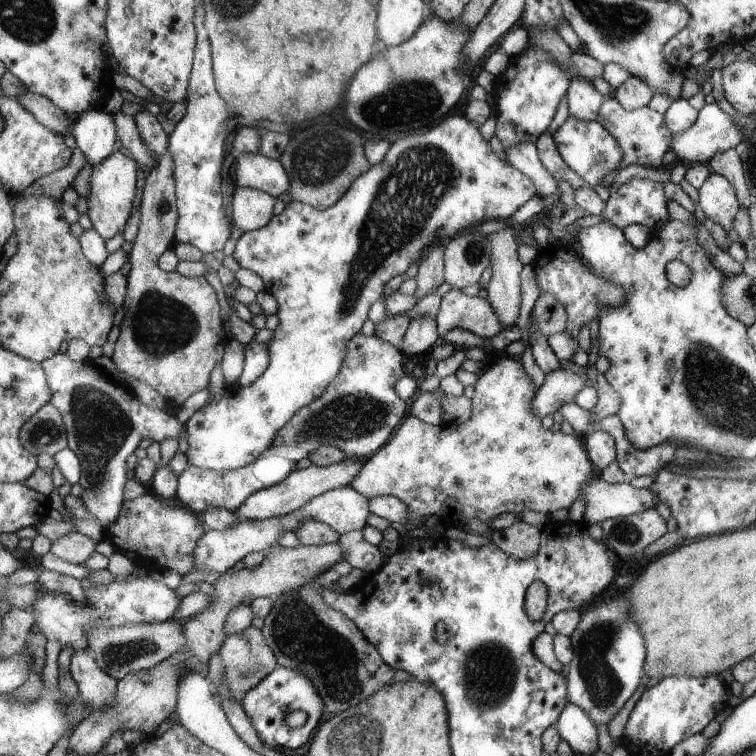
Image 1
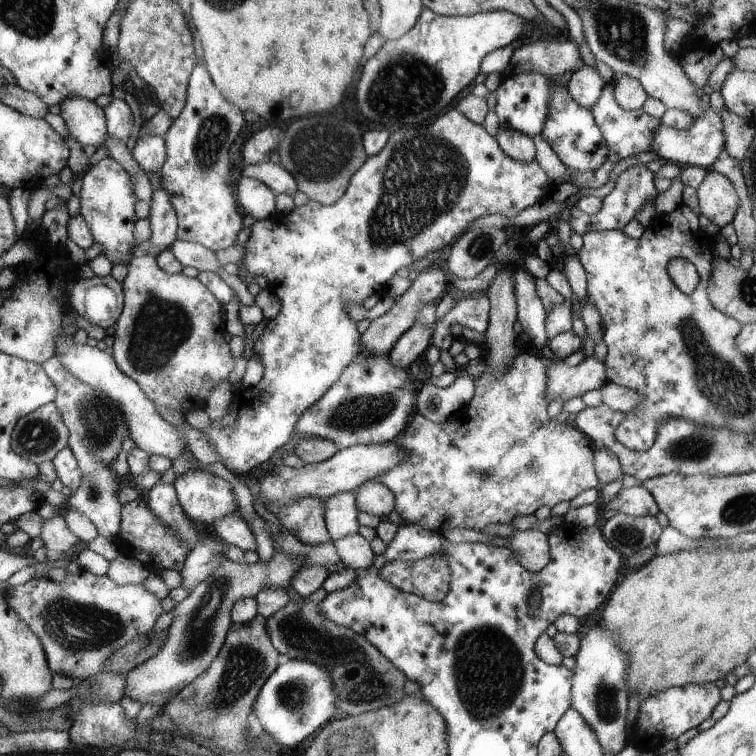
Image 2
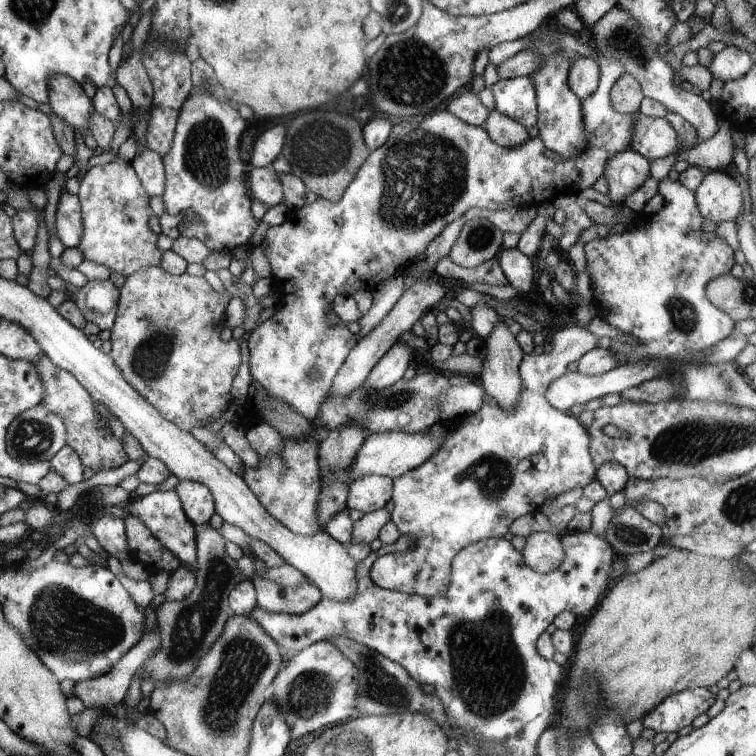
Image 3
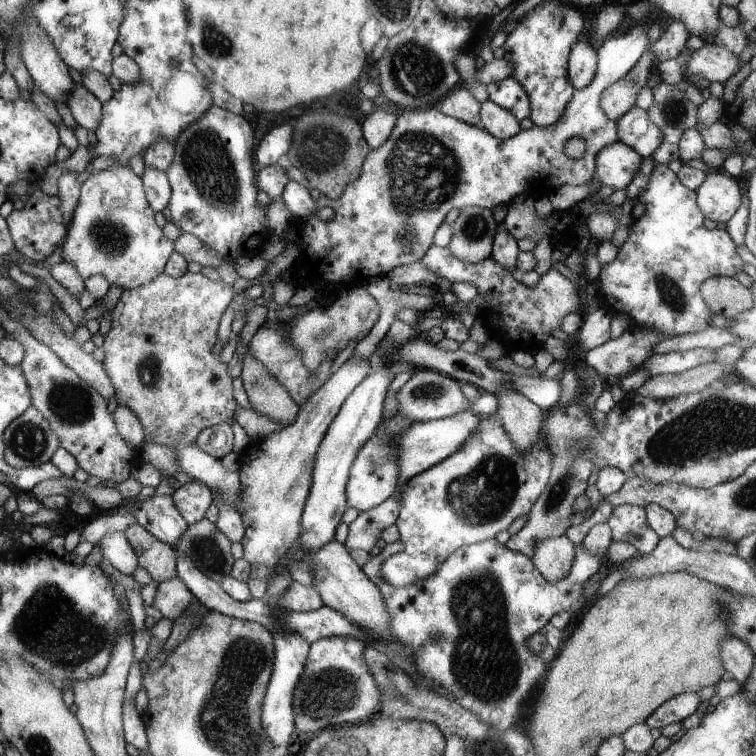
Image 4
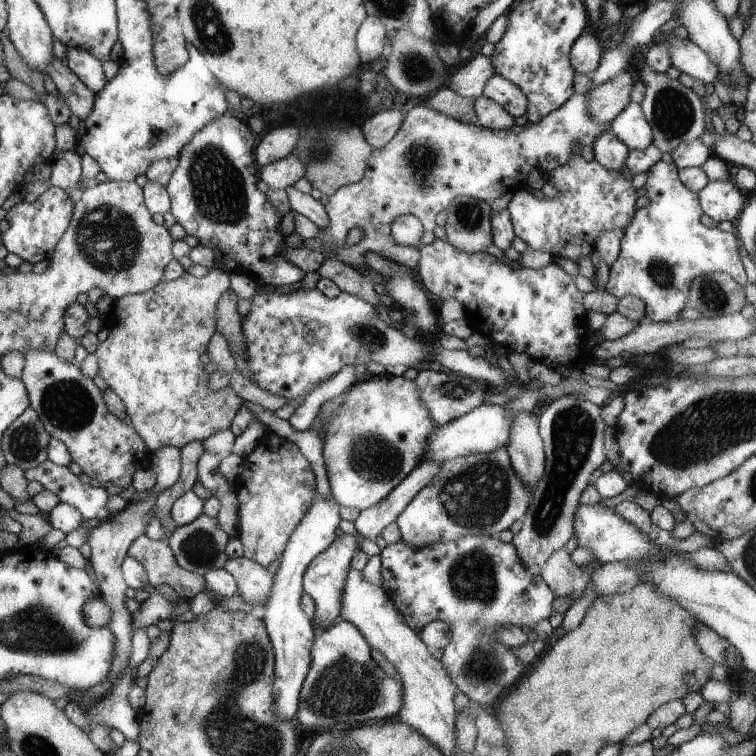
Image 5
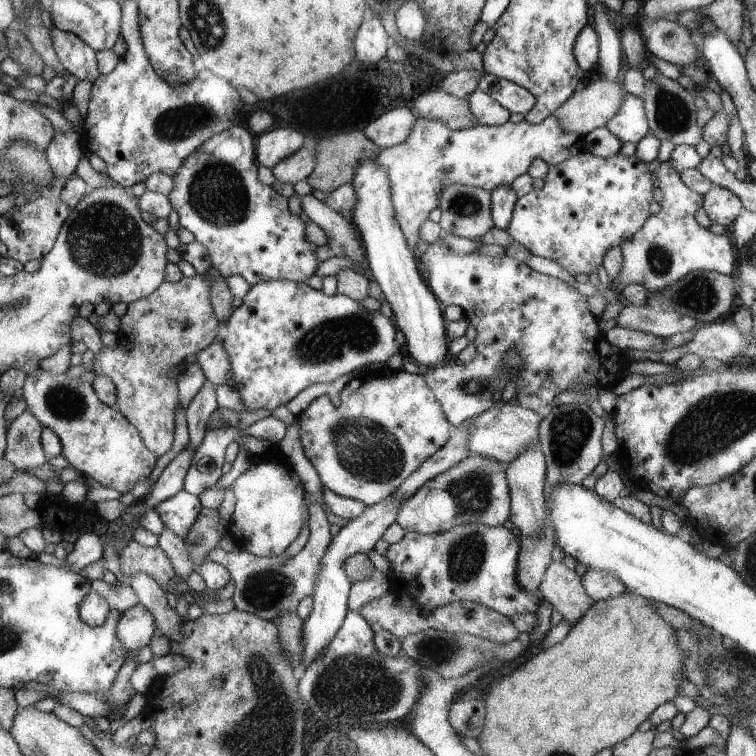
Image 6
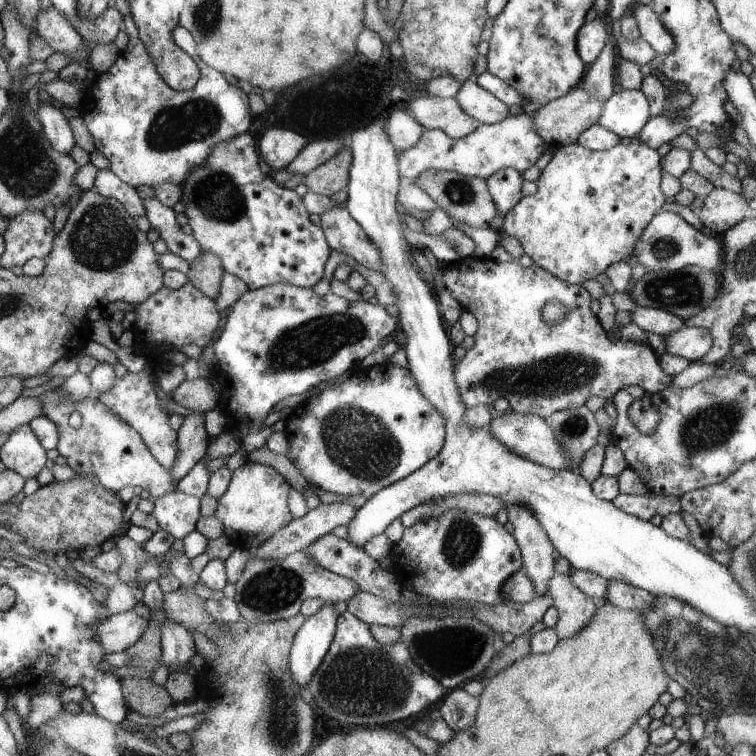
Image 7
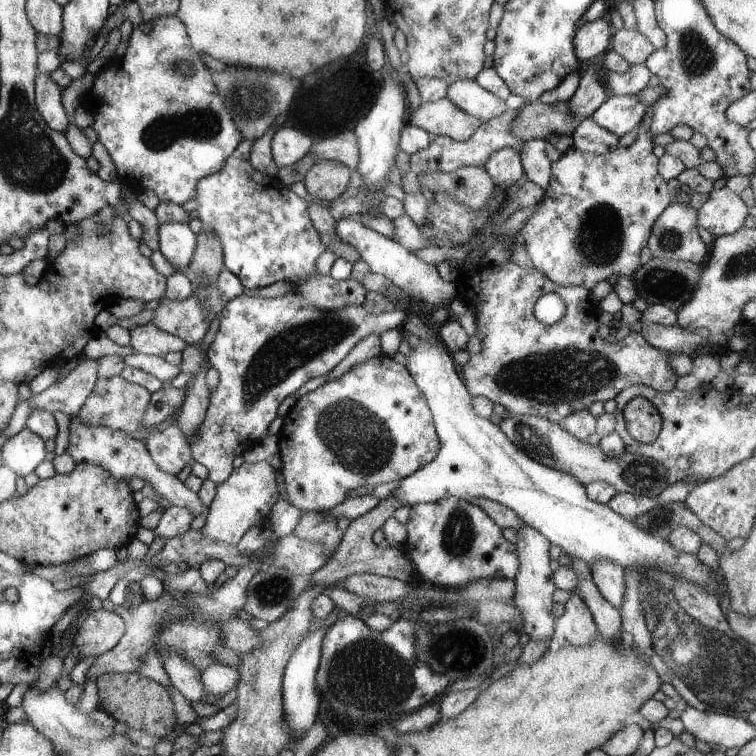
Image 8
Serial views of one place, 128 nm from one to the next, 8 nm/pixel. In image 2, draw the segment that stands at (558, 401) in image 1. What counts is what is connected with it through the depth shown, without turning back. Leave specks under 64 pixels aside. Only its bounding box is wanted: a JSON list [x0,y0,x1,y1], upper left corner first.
[548,354,607,402]

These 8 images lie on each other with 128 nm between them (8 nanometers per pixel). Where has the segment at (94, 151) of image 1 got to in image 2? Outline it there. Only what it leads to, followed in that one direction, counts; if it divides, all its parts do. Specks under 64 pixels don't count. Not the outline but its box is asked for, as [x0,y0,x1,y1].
[60,96,108,147]

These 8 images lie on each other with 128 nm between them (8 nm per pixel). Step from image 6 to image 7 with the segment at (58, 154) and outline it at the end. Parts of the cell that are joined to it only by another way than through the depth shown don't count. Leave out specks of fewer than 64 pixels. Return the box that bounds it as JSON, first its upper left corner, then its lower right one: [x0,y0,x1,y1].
[38,101,76,154]

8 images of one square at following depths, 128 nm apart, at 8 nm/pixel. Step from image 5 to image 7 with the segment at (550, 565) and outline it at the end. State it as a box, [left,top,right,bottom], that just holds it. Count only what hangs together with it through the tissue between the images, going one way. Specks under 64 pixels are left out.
[546,573,597,640]

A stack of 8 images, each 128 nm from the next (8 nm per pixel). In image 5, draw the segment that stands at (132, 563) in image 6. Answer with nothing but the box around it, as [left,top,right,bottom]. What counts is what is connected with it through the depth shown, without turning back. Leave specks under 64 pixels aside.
[127,534,205,601]

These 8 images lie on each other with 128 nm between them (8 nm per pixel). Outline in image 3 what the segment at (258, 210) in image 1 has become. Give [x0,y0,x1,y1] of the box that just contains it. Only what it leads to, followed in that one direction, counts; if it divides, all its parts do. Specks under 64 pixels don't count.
[248,167,285,207]

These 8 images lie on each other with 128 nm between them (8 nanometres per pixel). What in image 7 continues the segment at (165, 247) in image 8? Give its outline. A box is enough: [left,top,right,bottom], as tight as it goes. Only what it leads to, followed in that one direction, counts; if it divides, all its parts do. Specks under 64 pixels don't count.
[142,198,203,263]

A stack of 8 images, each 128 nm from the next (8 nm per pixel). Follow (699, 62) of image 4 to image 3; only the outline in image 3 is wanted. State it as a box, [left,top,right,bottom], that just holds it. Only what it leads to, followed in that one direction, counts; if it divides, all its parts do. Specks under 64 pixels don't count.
[706,45,754,83]

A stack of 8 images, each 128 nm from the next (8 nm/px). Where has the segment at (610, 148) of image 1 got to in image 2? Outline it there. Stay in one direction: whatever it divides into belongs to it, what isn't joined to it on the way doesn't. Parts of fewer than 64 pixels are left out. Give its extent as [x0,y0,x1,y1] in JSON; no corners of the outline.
[541,78,610,172]

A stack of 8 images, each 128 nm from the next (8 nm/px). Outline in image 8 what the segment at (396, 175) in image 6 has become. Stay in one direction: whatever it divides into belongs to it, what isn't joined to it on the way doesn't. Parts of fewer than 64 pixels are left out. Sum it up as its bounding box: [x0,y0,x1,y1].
[402,109,525,196]

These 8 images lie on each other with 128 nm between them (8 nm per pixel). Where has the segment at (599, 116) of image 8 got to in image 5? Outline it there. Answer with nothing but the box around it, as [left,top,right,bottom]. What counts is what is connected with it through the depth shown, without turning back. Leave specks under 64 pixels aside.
[609,101,653,150]

